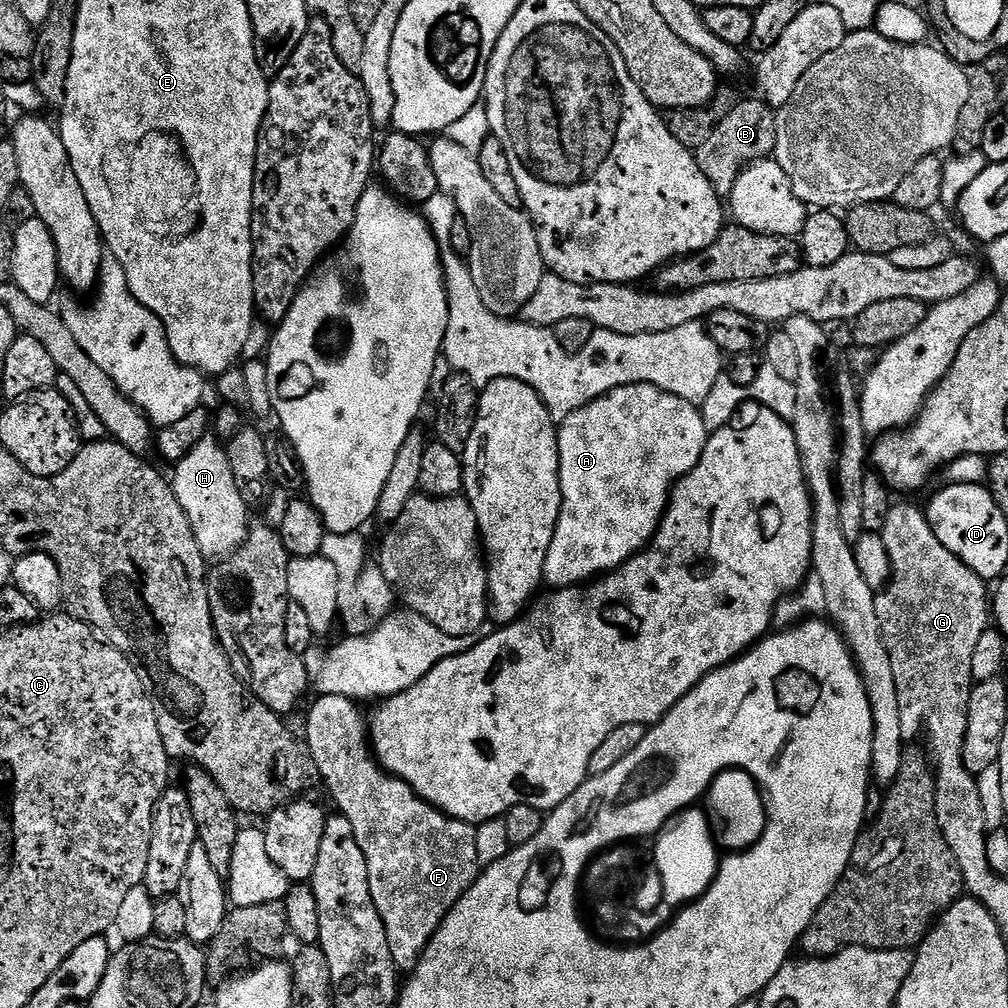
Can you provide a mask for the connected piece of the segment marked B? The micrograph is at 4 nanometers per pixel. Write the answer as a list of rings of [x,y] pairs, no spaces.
[[[762,98],[741,99],[741,102],[716,124],[706,142],[695,149],[694,155],[706,178],[722,198],[729,197],[734,183],[754,161],[769,159],[776,151],[777,120],[775,109]]]

